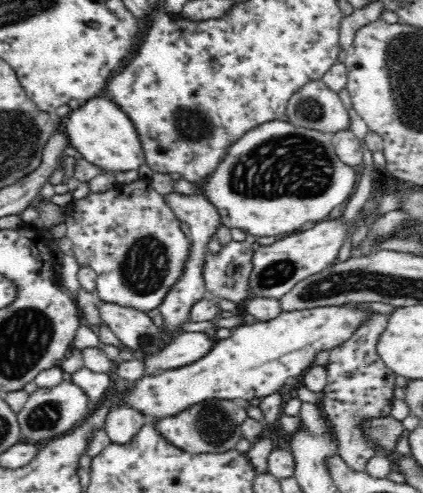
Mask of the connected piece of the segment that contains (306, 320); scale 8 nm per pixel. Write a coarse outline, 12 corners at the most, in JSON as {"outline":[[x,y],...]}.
{"outline":[[283,311],[242,325],[125,396],[163,418],[250,401],[351,338],[366,312]]}

